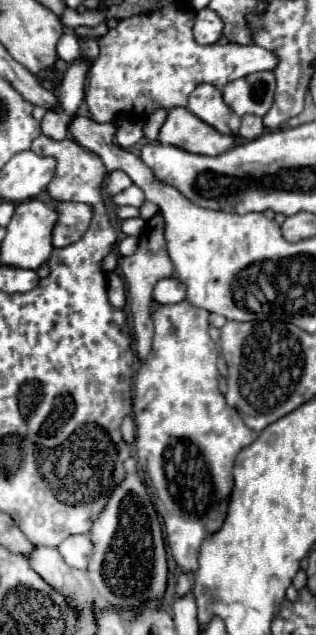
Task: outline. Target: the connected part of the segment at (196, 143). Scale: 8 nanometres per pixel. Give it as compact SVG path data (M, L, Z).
M172 108L160 130L158 140L162 144L172 144L192 154L218 156L232 148L236 136L220 134L214 126L208 126L186 108Z

